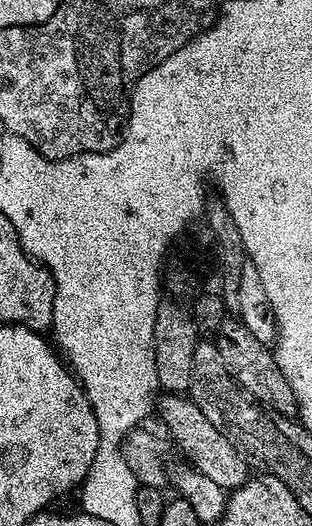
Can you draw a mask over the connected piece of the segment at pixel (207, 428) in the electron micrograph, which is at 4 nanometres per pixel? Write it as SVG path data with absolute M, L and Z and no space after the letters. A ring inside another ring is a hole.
M165 392L163 396L164 398L161 401L159 398L158 401L160 421L168 428L167 436L174 442L175 448L180 448L188 456L187 464L202 475L206 475L206 479L218 483L218 487L225 491L234 490L244 484L250 476L248 462L232 446L230 439L226 439L226 435L222 435L222 431L218 431L214 423L206 419L206 415L202 415L202 411L192 402L191 396L170 392Z

